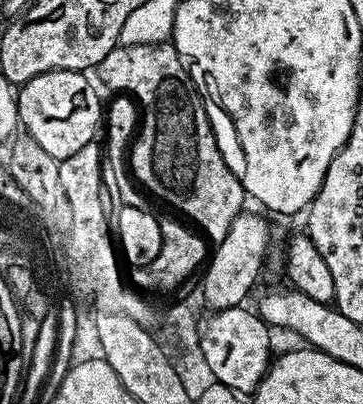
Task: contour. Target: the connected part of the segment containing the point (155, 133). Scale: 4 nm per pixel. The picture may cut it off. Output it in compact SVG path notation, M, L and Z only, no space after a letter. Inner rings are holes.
M172 41L134 46L118 44L111 52L107 52L107 56L103 56L101 63L95 67L95 74L101 77L102 87L110 86L113 92L130 95L139 103L139 129L127 154L132 177L146 191L149 189L155 197L174 206L178 215L186 214L181 216L188 219L210 243L216 244L223 240L223 236L227 236L227 232L231 232L231 224L235 224L238 215L243 212L244 206L241 205L247 202L247 195L241 181L233 175L231 168L227 168L219 152L202 95L197 95L197 86L189 79L184 65L186 63L173 47Z

